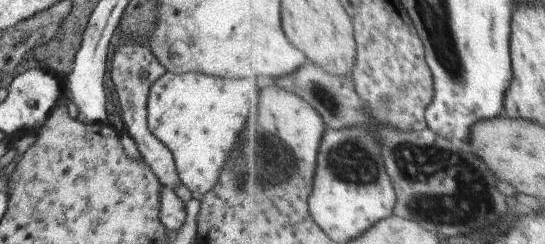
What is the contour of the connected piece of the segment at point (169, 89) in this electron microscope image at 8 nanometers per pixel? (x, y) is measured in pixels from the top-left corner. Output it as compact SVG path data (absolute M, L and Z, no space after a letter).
M165 70L165 73L148 89L146 99L147 127L149 133L159 140L169 150L174 161L174 169L179 182L187 188L192 199L201 201L205 193L209 193L211 187L215 187L221 167L227 165L230 160L233 143L239 139L237 133L245 123L245 117L249 113L249 101L255 101L255 117L257 117L257 101L259 101L259 83L249 83L247 79L219 79L203 73L183 73L173 75Z

